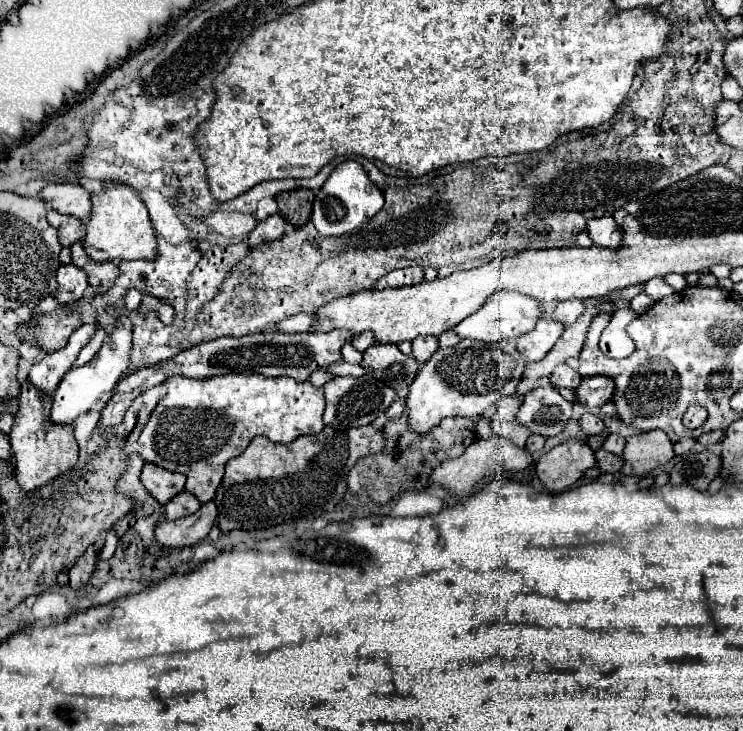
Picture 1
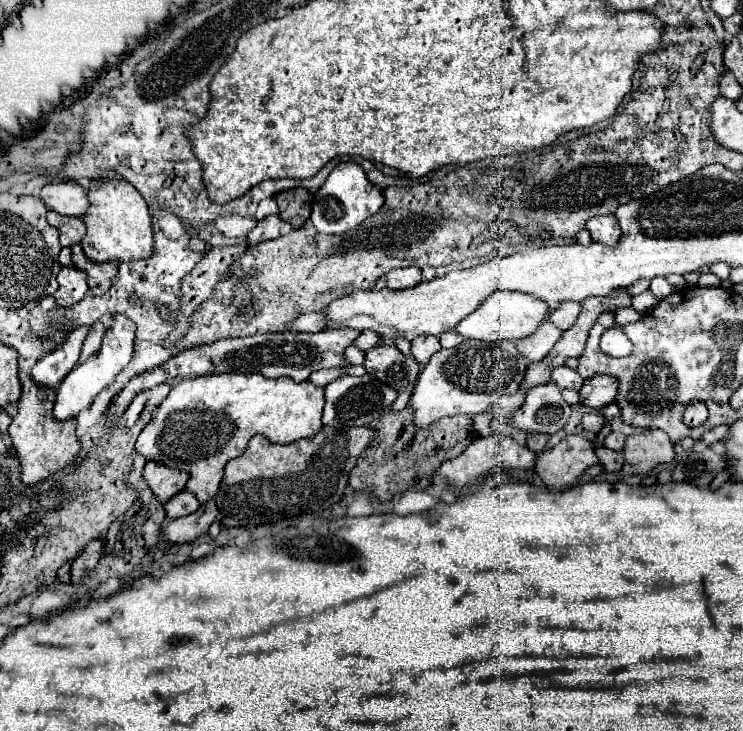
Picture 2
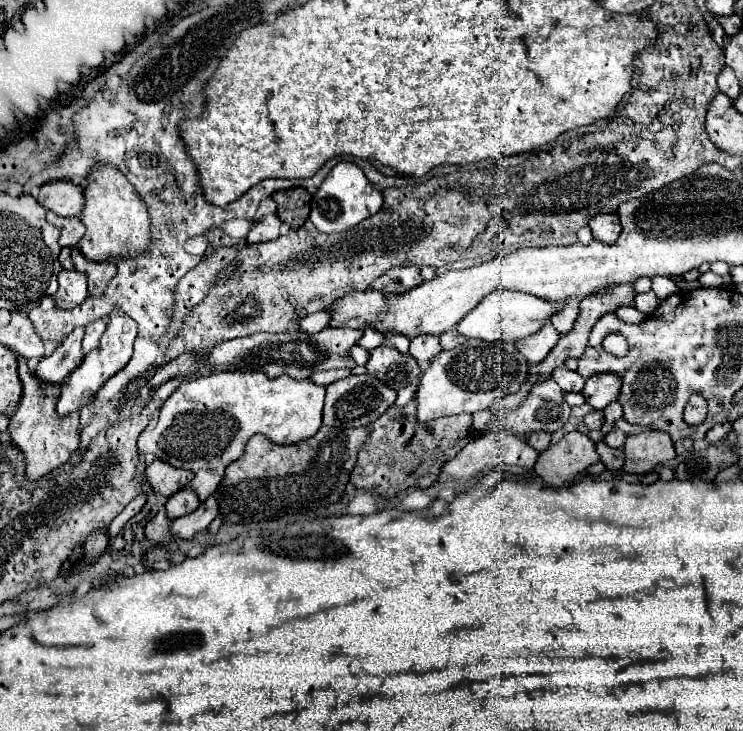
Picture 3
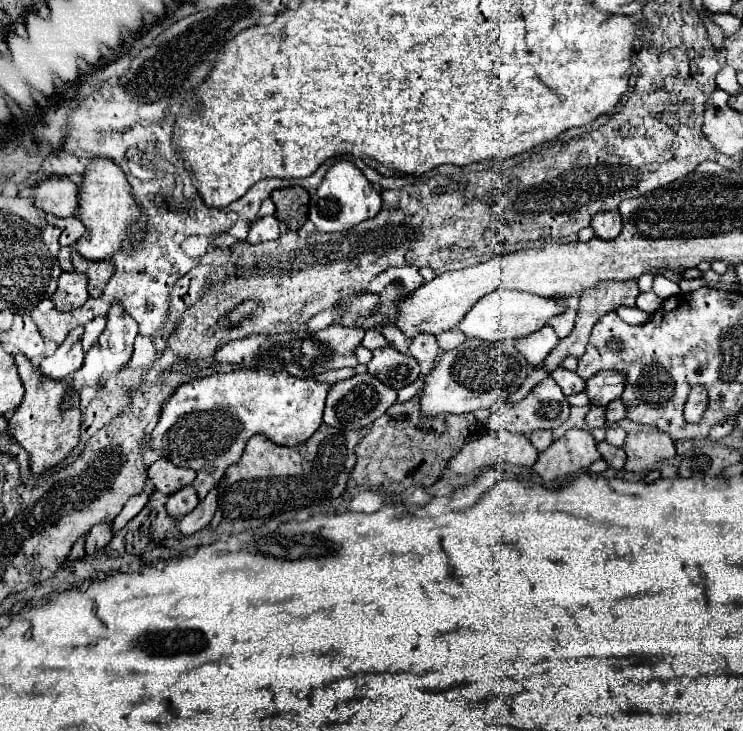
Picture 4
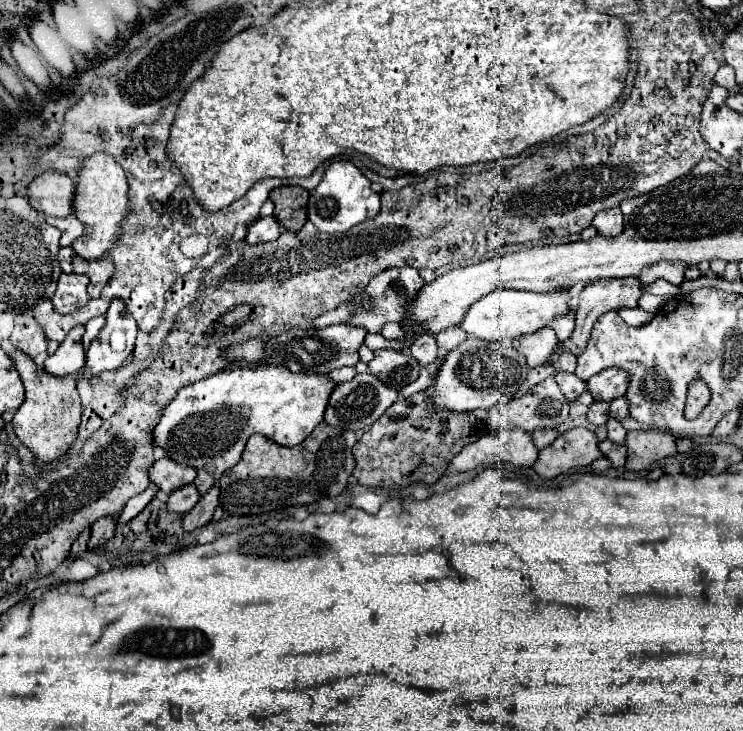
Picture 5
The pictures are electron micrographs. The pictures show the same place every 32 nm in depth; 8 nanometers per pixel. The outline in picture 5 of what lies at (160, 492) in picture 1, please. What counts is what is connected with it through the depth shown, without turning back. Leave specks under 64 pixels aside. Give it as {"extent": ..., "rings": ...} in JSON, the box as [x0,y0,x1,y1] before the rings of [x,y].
{"extent":[150,458,196,494],"rings":[[[160,458],[156,460],[150,470],[150,482],[156,484],[162,492],[170,494],[186,484],[192,484],[194,478],[196,478],[196,470],[194,468],[188,468],[188,466],[180,466],[176,464],[174,460],[168,460],[168,458]]]}

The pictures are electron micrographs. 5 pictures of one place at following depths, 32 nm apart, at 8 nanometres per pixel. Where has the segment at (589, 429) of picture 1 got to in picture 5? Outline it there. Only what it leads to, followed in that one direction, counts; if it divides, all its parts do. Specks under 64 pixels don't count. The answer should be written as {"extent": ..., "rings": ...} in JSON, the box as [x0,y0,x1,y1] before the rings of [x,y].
{"extent":[588,402,608,426],"rings":[[[594,402],[588,410],[588,422],[594,426],[604,426],[608,420],[608,402]]]}

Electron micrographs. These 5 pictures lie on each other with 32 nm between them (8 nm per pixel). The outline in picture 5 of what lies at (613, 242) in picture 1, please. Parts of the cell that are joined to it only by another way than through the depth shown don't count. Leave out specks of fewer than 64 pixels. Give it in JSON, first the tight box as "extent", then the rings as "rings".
{"extent":[592,208,624,236],"rings":[[[610,208],[610,210],[598,212],[592,220],[592,226],[598,230],[600,236],[618,236],[624,228],[620,208]]]}

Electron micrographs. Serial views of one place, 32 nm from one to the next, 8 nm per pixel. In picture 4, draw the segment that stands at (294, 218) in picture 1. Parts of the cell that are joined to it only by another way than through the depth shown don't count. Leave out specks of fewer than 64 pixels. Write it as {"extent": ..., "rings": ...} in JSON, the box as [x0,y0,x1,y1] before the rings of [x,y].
{"extent":[270,186,310,230],"rings":[[[300,186],[282,188],[278,192],[272,192],[270,198],[276,204],[276,218],[280,222],[284,222],[290,230],[302,228],[302,224],[308,218],[308,202],[310,202],[310,194],[304,188]]]}

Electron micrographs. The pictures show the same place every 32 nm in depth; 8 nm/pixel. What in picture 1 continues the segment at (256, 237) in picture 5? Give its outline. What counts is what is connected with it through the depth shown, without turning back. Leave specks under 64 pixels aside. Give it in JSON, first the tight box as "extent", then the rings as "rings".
{"extent":[248,214,286,248],"rings":[[[274,214],[274,216],[258,222],[256,228],[250,232],[248,246],[256,248],[260,244],[268,244],[268,242],[278,240],[280,236],[284,236],[284,226],[286,226],[286,220],[280,214]]]}

